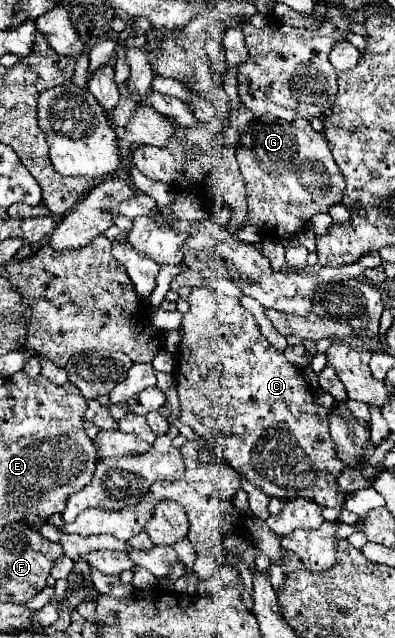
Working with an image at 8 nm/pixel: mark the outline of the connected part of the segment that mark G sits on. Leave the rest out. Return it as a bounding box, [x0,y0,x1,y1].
[236,116,344,238]

